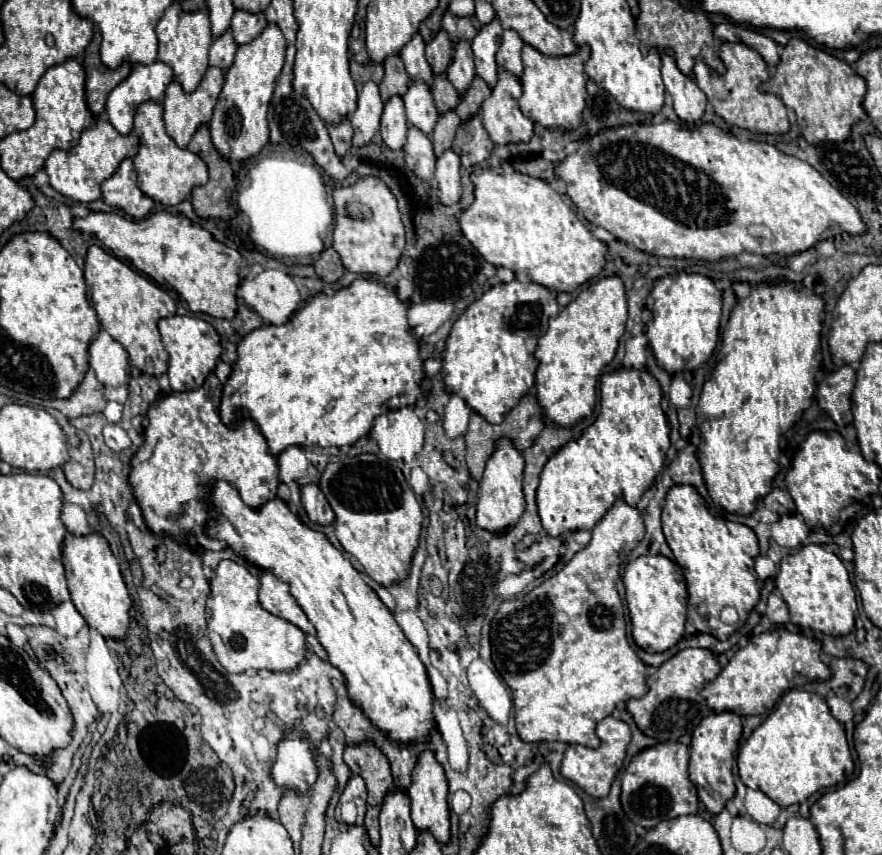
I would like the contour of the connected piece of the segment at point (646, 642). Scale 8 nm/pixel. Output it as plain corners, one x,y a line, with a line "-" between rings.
646,554
628,562
622,576
632,620
632,638
646,652
664,652
684,636
688,592
677,565
662,554

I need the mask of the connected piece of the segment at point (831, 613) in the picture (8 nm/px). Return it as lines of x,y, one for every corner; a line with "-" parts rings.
808,544
782,558
776,588
788,604
792,624
834,636
844,636
854,630
854,612
857,608
855,587
842,560
822,546

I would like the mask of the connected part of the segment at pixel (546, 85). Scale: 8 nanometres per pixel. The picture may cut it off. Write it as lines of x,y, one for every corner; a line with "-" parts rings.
530,44
522,48
522,98
518,100
520,110
538,124
572,130
582,120
584,100
586,100
586,72
584,62
590,58
588,46
578,46
576,54
570,56
546,56
534,50

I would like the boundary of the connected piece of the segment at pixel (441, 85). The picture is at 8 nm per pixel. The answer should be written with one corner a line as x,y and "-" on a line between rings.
436,74
430,88
432,88
432,96
434,96
438,112
446,112
446,110
456,108
456,104
458,104
458,92
450,84
450,80
448,80
446,74

